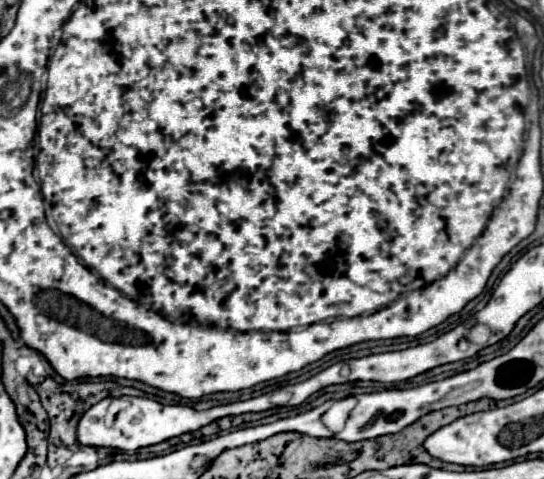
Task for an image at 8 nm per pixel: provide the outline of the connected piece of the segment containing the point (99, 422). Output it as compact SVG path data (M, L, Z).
M263 394L251 400L243 402L233 402L233 404L223 404L215 406L209 410L193 410L190 405L163 405L149 398L135 398L135 396L122 396L118 398L105 398L91 406L79 420L77 426L77 440L79 444L85 446L107 446L107 448L119 448L125 452L143 448L143 446L153 446L163 440L169 440L173 436L181 436L185 432L199 430L201 426L211 424L213 420L219 420L223 416L235 416L235 414L245 414L245 412L263 412L275 408L271 394Z

